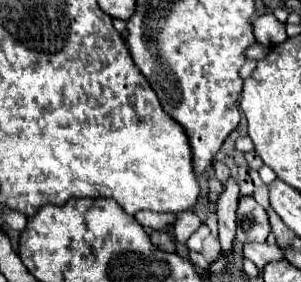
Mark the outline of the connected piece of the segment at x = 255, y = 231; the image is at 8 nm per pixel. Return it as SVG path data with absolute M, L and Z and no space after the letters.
M242 196L238 202L238 212L236 212L236 240L246 244L246 242L266 242L270 234L270 224L268 224L268 214L266 210L252 198L252 196Z

